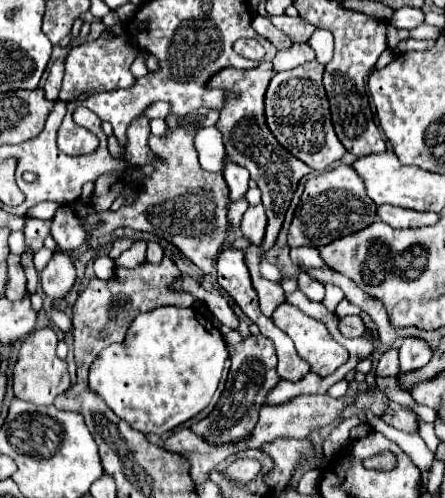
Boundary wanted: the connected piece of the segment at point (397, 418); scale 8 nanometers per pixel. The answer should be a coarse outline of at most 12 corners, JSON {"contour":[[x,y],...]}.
{"contour":[[409,408],[383,414],[385,424],[417,434],[417,414]]}

